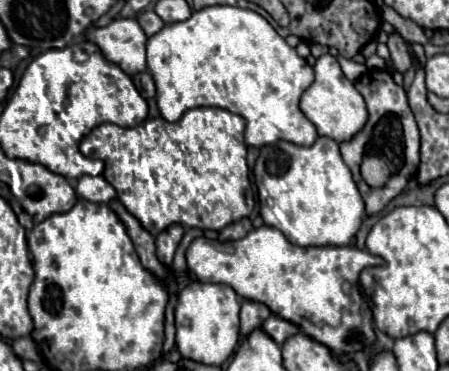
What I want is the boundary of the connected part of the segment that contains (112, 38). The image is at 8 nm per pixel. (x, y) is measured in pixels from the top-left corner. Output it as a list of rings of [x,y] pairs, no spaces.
[[[116,17],[106,27],[90,27],[86,39],[92,41],[108,61],[120,65],[124,73],[146,71],[146,35],[136,19]]]

